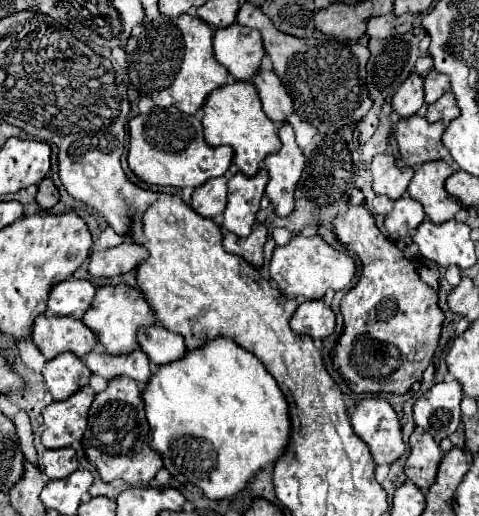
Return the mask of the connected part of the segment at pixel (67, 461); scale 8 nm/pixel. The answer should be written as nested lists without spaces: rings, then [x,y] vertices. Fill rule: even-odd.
[[[72,447],[64,449],[46,449],[42,453],[42,469],[50,479],[66,479],[78,469],[76,451]]]

